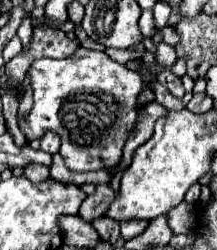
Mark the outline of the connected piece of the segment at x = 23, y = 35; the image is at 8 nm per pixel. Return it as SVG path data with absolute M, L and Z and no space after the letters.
M24 17L22 19L22 25L18 27L18 37L22 41L22 47L28 49L30 41L32 41L32 31L34 31L34 25L32 25L32 19L30 17Z

